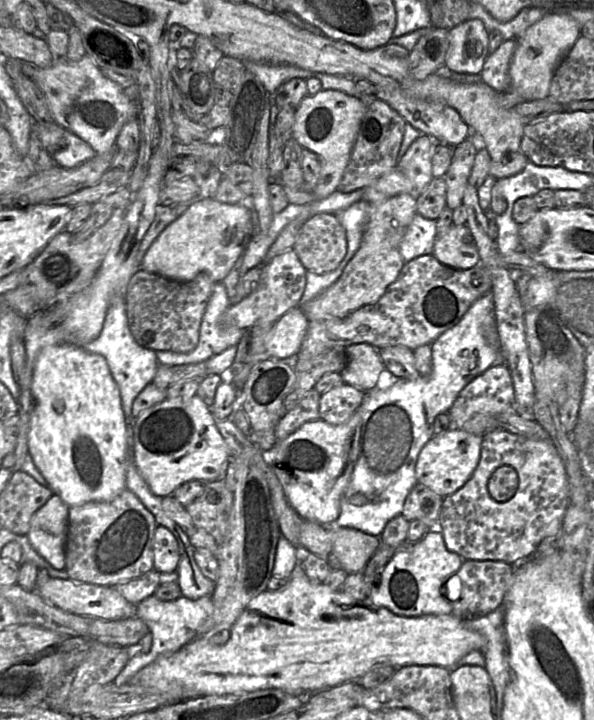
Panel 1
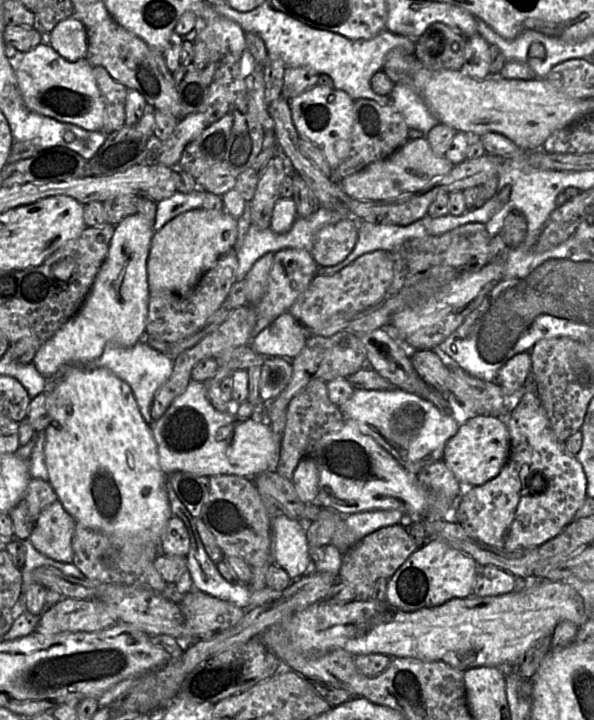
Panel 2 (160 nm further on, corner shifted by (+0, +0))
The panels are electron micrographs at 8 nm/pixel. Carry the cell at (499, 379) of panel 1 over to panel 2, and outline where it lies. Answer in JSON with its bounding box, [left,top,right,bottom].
[495,352,531,399]

